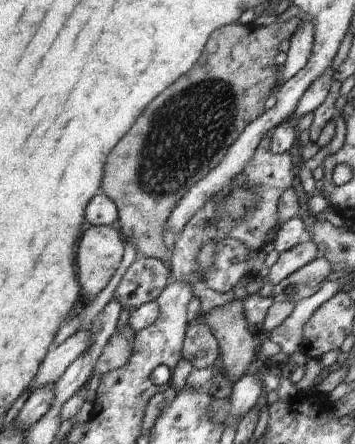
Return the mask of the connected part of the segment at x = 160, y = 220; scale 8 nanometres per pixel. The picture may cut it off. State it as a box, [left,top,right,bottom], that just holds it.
[102,17,299,268]

